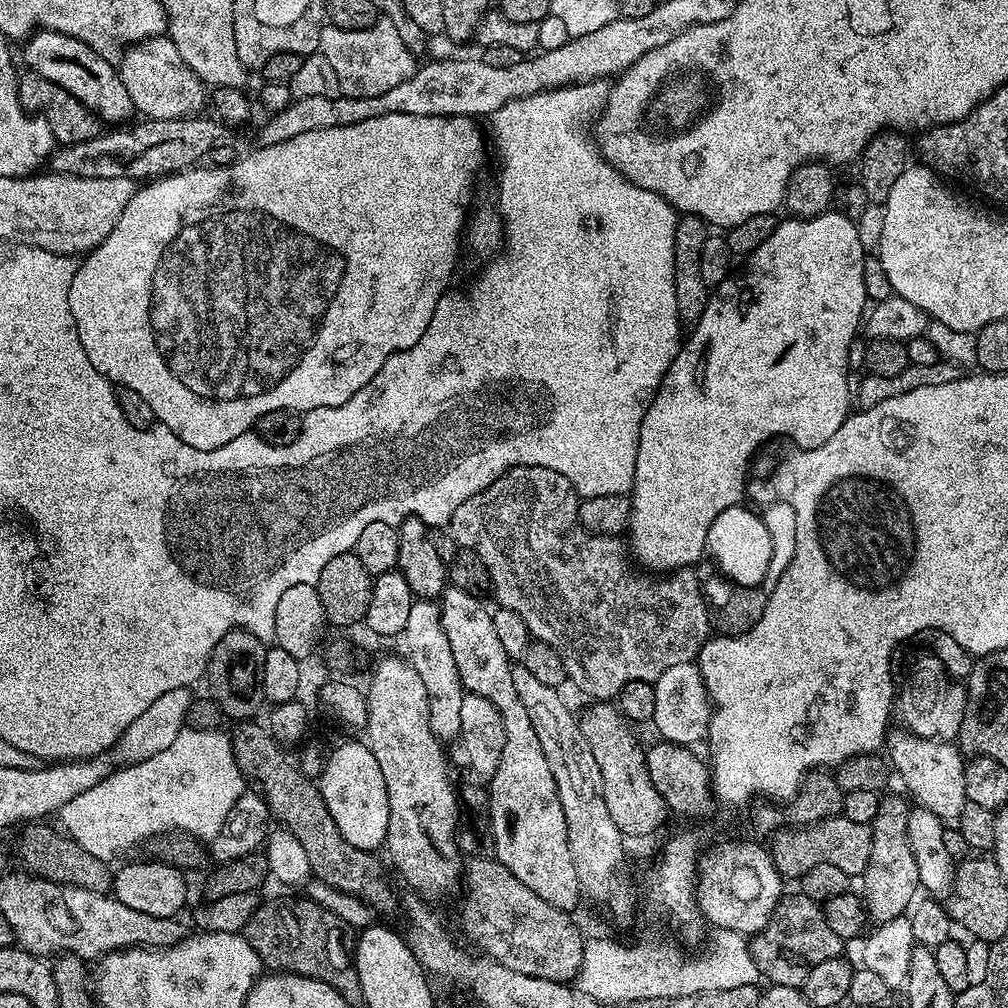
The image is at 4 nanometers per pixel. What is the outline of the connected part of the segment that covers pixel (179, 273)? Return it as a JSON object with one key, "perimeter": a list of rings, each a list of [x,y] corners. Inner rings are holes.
{"perimeter":[[[395,112],[395,113],[394,113],[394,114],[386,114],[386,115],[385,115],[385,116],[379,116],[379,117],[378,117],[378,118],[366,118],[366,122],[354,122],[354,126],[334,126],[334,127],[333,127],[333,128],[331,128],[331,129],[330,129],[330,130],[306,130],[306,134],[298,134],[298,138],[290,138],[290,142],[282,142],[282,143],[281,143],[281,144],[275,144],[275,145],[274,145],[274,146],[266,146],[266,147],[265,147],[265,148],[261,148],[261,147],[259,147],[259,146],[256,146],[256,147],[253,147],[253,148],[254,148],[254,150],[253,150],[253,152],[252,152],[252,153],[250,153],[250,154],[249,154],[249,156],[245,156],[245,154],[244,154],[244,155],[241,155],[241,156],[240,156],[240,157],[239,157],[239,159],[237,159],[237,160],[236,160],[236,162],[235,162],[235,163],[232,163],[232,164],[230,164],[230,165],[226,165],[226,166],[224,166],[224,167],[215,167],[215,166],[207,166],[207,167],[208,167],[208,168],[192,168],[192,169],[190,169],[190,170],[189,170],[189,172],[178,172],[178,173],[176,173],[176,174],[175,174],[175,175],[174,175],[174,176],[168,176],[168,177],[166,177],[166,178],[165,178],[165,180],[156,180],[156,181],[154,181],[154,182],[153,182],[153,184],[148,184],[148,185],[146,185],[146,186],[145,186],[145,188],[144,188],[144,185],[143,185],[143,186],[140,186],[140,187],[137,187],[137,190],[136,190],[136,192],[135,192],[135,193],[134,193],[134,194],[133,194],[133,195],[132,195],[132,197],[131,197],[131,198],[130,198],[130,202],[129,202],[129,203],[128,203],[128,205],[127,205],[127,206],[126,206],[126,210],[122,210],[122,218],[118,218],[118,222],[117,222],[117,223],[116,223],[116,225],[115,225],[115,226],[114,226],[114,230],[110,230],[110,234],[109,234],[109,235],[108,235],[108,236],[107,236],[107,237],[106,237],[106,239],[105,239],[105,240],[103,240],[103,242],[102,242],[102,243],[101,243],[101,244],[100,244],[100,245],[98,245],[98,246],[97,246],[97,248],[96,248],[96,249],[95,249],[95,250],[94,250],[94,251],[92,251],[92,252],[89,252],[89,253],[87,253],[87,255],[85,255],[85,256],[84,256],[84,257],[83,257],[83,260],[82,260],[82,263],[81,263],[81,264],[80,264],[80,265],[79,265],[79,267],[77,267],[77,269],[76,269],[76,273],[75,273],[75,274],[74,274],[74,282],[70,282],[70,290],[69,290],[69,291],[68,291],[68,301],[69,301],[69,302],[70,302],[70,314],[71,314],[71,315],[72,315],[72,317],[73,317],[73,318],[74,318],[74,326],[75,326],[75,327],[76,327],[76,329],[77,329],[77,330],[78,330],[78,338],[79,338],[79,339],[80,339],[80,341],[81,341],[81,342],[82,342],[82,350],[86,350],[86,358],[90,358],[90,362],[91,362],[91,363],[92,363],[92,365],[93,365],[93,366],[94,366],[94,370],[98,370],[98,374],[102,374],[102,375],[103,375],[103,376],[105,376],[105,378],[107,378],[107,379],[108,379],[108,380],[111,380],[111,381],[112,381],[112,383],[113,383],[113,385],[116,385],[116,386],[119,386],[119,387],[121,387],[121,388],[129,388],[129,389],[130,389],[130,390],[134,390],[134,391],[135,391],[135,392],[137,392],[137,393],[138,393],[138,394],[142,394],[142,398],[146,398],[146,406],[150,406],[150,410],[152,410],[152,411],[153,411],[153,414],[154,414],[154,416],[155,416],[155,419],[156,419],[156,420],[157,420],[157,421],[159,421],[159,423],[160,423],[160,424],[161,424],[161,425],[163,425],[163,427],[166,427],[166,428],[168,428],[168,429],[169,429],[169,430],[171,430],[171,432],[172,432],[172,433],[174,433],[174,435],[176,435],[176,437],[177,437],[177,438],[178,438],[178,439],[180,439],[180,440],[181,440],[181,441],[182,441],[182,442],[186,442],[186,446],[190,446],[190,447],[191,447],[191,448],[197,448],[197,449],[198,449],[198,450],[214,450],[214,449],[215,449],[215,448],[217,448],[217,447],[218,447],[218,446],[226,446],[226,442],[234,442],[234,438],[238,438],[238,437],[239,437],[239,436],[242,436],[242,435],[245,435],[245,434],[248,434],[248,433],[251,433],[251,432],[252,432],[252,431],[253,431],[253,429],[255,429],[255,427],[256,427],[256,423],[258,423],[258,422],[259,422],[259,421],[260,421],[260,420],[261,420],[261,418],[262,418],[262,417],[263,417],[263,416],[265,416],[265,415],[266,415],[266,414],[270,414],[270,413],[271,413],[271,412],[283,412],[283,411],[286,411],[286,412],[295,412],[295,413],[297,413],[297,414],[303,414],[303,413],[305,413],[305,412],[309,412],[309,411],[310,411],[310,410],[314,410],[314,409],[315,409],[315,408],[329,408],[329,407],[330,407],[330,406],[342,406],[342,402],[346,402],[346,401],[347,401],[347,400],[348,400],[348,399],[350,399],[350,398],[351,398],[351,396],[353,396],[353,394],[354,394],[354,393],[355,393],[355,392],[357,392],[357,391],[358,391],[358,390],[362,390],[362,386],[366,386],[366,382],[370,382],[370,381],[371,381],[371,380],[372,380],[372,379],[373,379],[373,378],[374,378],[374,374],[378,374],[378,370],[382,370],[382,362],[386,362],[386,358],[390,358],[390,357],[391,357],[391,356],[393,356],[393,354],[394,354],[394,353],[396,353],[396,352],[401,352],[401,351],[402,351],[402,350],[406,350],[406,349],[407,349],[407,348],[409,348],[409,347],[410,347],[410,346],[414,346],[414,342],[418,342],[418,338],[422,338],[422,334],[426,334],[426,326],[430,326],[430,318],[431,318],[431,317],[432,317],[432,315],[433,315],[433,314],[434,314],[434,310],[435,310],[435,309],[436,309],[436,307],[437,307],[437,306],[438,306],[438,302],[439,302],[439,301],[440,301],[440,300],[441,300],[441,299],[442,299],[442,297],[443,297],[443,296],[444,296],[444,295],[445,295],[445,292],[444,292],[444,287],[446,287],[446,286],[447,286],[447,284],[448,284],[448,283],[450,283],[450,282],[451,282],[451,280],[452,280],[452,275],[454,275],[454,274],[455,274],[455,272],[456,272],[456,255],[458,255],[458,254],[459,254],[459,252],[460,252],[460,240],[461,240],[461,244],[462,244],[462,237],[463,237],[463,236],[464,236],[464,235],[465,235],[465,232],[466,232],[466,221],[467,221],[467,220],[468,220],[468,219],[469,219],[469,216],[470,216],[470,211],[469,211],[469,212],[468,212],[468,207],[470,207],[470,206],[471,206],[471,204],[472,204],[472,191],[474,191],[474,190],[475,190],[475,188],[476,188],[476,175],[478,175],[478,174],[479,174],[479,172],[480,172],[480,167],[482,167],[482,166],[483,166],[483,164],[484,164],[484,136],[483,136],[483,134],[482,134],[482,133],[480,133],[480,128],[479,128],[479,126],[478,126],[478,125],[476,125],[476,124],[479,124],[479,123],[477,123],[477,121],[476,121],[476,120],[475,120],[475,119],[473,119],[473,117],[470,117],[470,116],[419,116],[419,115],[418,115],[418,114],[398,114],[398,113],[397,113],[397,112]]]}

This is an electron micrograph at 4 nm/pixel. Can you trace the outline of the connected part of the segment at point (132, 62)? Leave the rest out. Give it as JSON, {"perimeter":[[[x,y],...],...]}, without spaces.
{"perimeter":[[[167,35],[141,40],[125,49],[118,61],[118,71],[130,94],[133,109],[147,119],[195,116],[203,104],[205,107],[205,85],[182,62],[178,46],[174,46]]]}

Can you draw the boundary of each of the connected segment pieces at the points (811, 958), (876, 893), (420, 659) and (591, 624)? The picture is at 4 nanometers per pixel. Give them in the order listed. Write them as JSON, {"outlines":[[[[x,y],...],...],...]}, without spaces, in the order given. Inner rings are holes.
{"outlines":[[[[785,894],[780,897],[778,906],[763,929],[751,937],[750,947],[754,966],[758,966],[761,977],[769,985],[781,984],[803,989],[808,970],[826,962],[826,958],[844,956],[845,941],[840,939],[830,926],[826,926],[823,909],[817,901],[799,894]]],[[[885,795],[880,801],[878,814],[870,825],[872,830],[870,862],[866,862],[866,870],[863,876],[859,877],[858,895],[864,902],[867,915],[871,919],[873,916],[877,925],[905,915],[917,899],[920,888],[918,862],[914,862],[914,850],[910,850],[908,841],[910,804],[907,799],[905,800],[900,796]]],[[[413,601],[402,641],[404,640],[408,652],[406,656],[409,664],[426,686],[431,729],[442,742],[449,742],[448,740],[455,741],[460,734],[462,698],[466,689],[458,674],[457,662],[454,661],[445,628],[441,624],[440,609],[435,601]]],[[[542,466],[511,468],[509,472],[503,472],[493,484],[486,486],[486,490],[466,498],[466,502],[462,502],[458,510],[454,510],[450,531],[461,549],[478,554],[478,558],[482,558],[482,562],[488,567],[488,573],[492,579],[491,595],[496,596],[497,600],[495,603],[506,610],[514,610],[514,614],[518,614],[522,622],[526,622],[526,626],[532,631],[535,639],[546,642],[554,646],[554,650],[558,650],[571,683],[576,683],[586,695],[593,696],[591,698],[593,701],[608,702],[619,697],[622,686],[626,686],[626,682],[639,680],[655,682],[658,678],[662,678],[666,670],[674,666],[693,663],[699,657],[701,646],[710,639],[708,604],[704,601],[704,592],[700,589],[700,580],[696,577],[695,567],[682,568],[671,573],[667,578],[652,578],[652,581],[648,581],[649,577],[641,574],[635,567],[628,568],[629,557],[626,555],[625,545],[623,548],[617,537],[593,536],[585,528],[580,527],[578,518],[580,502],[581,497],[577,496],[574,486],[570,486],[570,482],[566,482],[566,478],[558,474],[558,470],[546,470]]]]}

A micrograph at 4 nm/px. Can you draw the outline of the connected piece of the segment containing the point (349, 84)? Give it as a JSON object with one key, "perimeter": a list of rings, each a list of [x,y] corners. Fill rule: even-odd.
{"perimeter":[[[380,18],[368,29],[344,30],[326,26],[320,35],[319,55],[330,62],[338,77],[341,96],[350,98],[374,98],[386,94],[394,86],[406,82],[416,73],[418,61],[412,57],[404,36],[393,21]]]}

